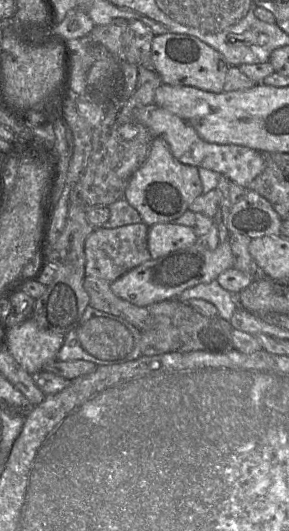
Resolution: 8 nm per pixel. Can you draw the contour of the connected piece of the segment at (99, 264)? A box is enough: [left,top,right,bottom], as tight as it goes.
[85,223,151,282]

